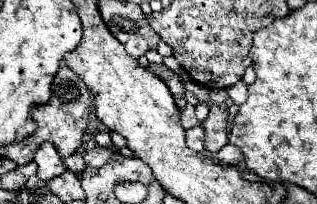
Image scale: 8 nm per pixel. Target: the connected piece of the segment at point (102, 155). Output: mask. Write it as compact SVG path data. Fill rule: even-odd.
M97 146L97 148L93 148L93 150L85 150L85 152L83 152L83 160L85 160L85 164L87 164L89 168L101 168L103 164L107 164L107 160L109 160L115 152L117 152L115 146L113 146L113 148L101 148L101 146Z

